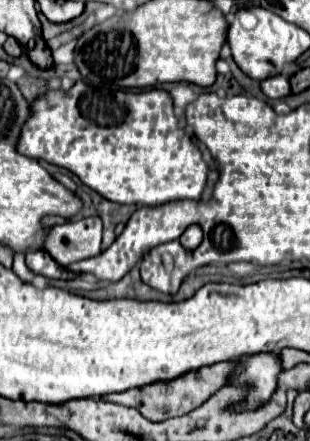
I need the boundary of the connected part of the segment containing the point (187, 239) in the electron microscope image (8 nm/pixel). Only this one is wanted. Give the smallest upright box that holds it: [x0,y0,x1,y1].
[180,226,202,248]

